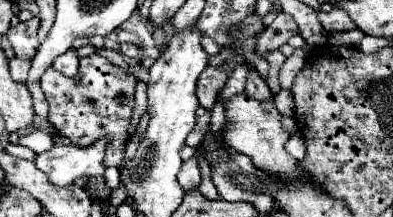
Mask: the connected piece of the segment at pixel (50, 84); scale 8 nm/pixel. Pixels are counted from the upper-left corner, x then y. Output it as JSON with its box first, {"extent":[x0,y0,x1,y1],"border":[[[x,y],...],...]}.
{"extent":[42,53,136,167],"border":[[[98,53],[80,59],[80,73],[82,79],[76,83],[74,79],[58,75],[54,67],[46,69],[42,75],[42,91],[50,105],[48,119],[60,135],[68,137],[78,147],[88,147],[90,143],[110,135],[110,147],[106,147],[106,167],[120,167],[134,109],[136,79]]]}

